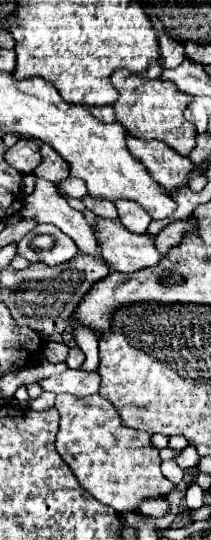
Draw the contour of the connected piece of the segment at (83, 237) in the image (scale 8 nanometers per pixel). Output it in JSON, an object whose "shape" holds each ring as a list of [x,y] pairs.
{"shape":[[[37,178],[35,192],[23,201],[23,218],[31,218],[35,222],[49,222],[61,228],[67,236],[75,240],[83,254],[99,254],[97,238],[93,228],[87,224],[85,216],[73,210],[63,198],[55,184]]]}

